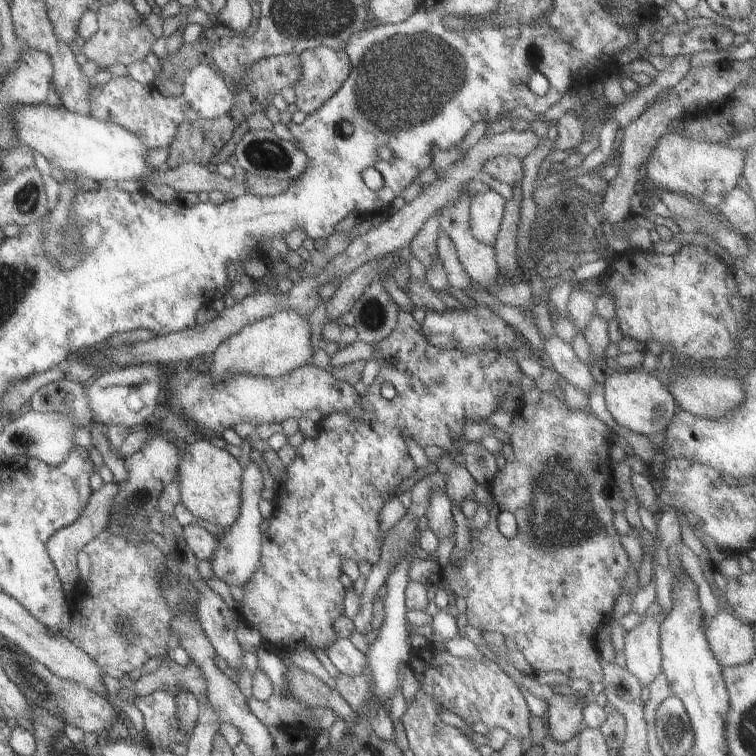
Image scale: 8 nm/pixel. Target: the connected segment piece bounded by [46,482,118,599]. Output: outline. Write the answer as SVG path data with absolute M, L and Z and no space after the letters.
M118 482L104 483L101 488L93 491L86 508L82 511L78 520L74 520L73 523L54 532L46 542L46 552L48 552L52 564L56 567L65 599L77 587L80 580L77 554L83 546L86 546L87 542L98 536L108 526L108 522L110 522L109 505L112 504L116 494L118 494Z

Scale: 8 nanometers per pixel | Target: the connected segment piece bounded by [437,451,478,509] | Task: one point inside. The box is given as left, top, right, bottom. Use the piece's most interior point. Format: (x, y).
(460, 485)

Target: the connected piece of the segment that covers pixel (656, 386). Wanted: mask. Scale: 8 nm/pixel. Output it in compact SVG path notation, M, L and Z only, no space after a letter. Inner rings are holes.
M634 368L628 372L608 372L601 378L606 408L617 424L650 438L659 437L670 426L679 408L670 390L652 372Z

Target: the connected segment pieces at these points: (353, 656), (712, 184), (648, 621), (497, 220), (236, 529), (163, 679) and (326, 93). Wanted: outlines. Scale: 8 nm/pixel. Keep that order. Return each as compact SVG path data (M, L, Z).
M338 637L325 652L332 664L346 676L354 676L364 671L365 654L354 646L351 639Z
M666 131L657 140L647 159L646 178L658 189L694 197L708 208L717 211L724 194L737 186L736 180L742 174L745 156L746 147L742 150L710 142L696 142Z
M654 617L644 618L626 632L623 649L625 667L643 686L651 684L662 672L659 624Z
M493 189L478 192L470 202L469 227L474 240L493 247L500 232L507 200Z
M252 460L244 462L240 514L233 526L230 526L228 532L222 536L222 540L217 542L216 554L213 555L214 560L211 561L213 576L218 576L229 587L244 586L246 580L254 576L258 560L260 560L260 522L263 521L263 517L260 515L258 502L262 498L263 479L262 470L256 464L252 464Z
M166 656L154 672L141 675L132 688L132 692L138 696L156 691L164 691L176 697L180 692L190 692L199 702L204 702L206 680L204 680L202 670L198 670L194 662L190 661L183 666Z
M325 46L304 50L299 56L302 60L302 66L300 66L302 74L300 74L298 82L291 86L296 92L295 104L298 106L298 110L302 110L306 114L314 114L314 110L318 110L326 100L330 100L340 90L340 86L350 76L352 65L344 50L334 50Z

